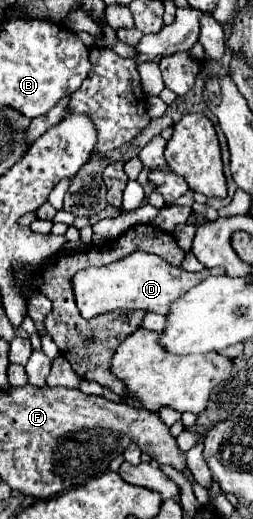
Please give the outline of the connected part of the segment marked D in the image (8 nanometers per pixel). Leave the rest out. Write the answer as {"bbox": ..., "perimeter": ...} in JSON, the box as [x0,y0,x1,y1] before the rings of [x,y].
{"bbox":[72,250,224,320],"perimeter":[[[136,250],[130,256],[124,256],[112,264],[98,268],[84,268],[76,272],[76,276],[72,278],[72,286],[78,310],[86,320],[118,308],[168,314],[168,304],[172,304],[172,300],[178,300],[192,286],[200,284],[204,278],[212,274],[224,274],[224,268],[210,268],[210,270],[204,268],[200,272],[186,272],[184,268],[172,266],[156,254]]]}

